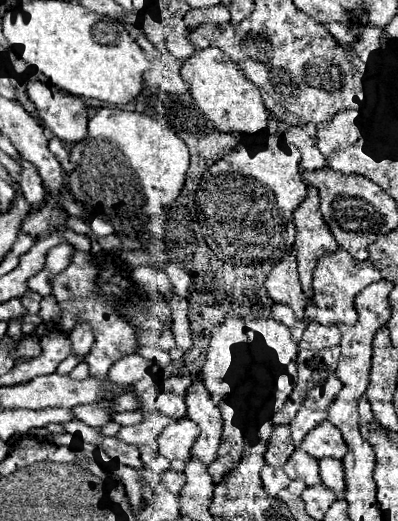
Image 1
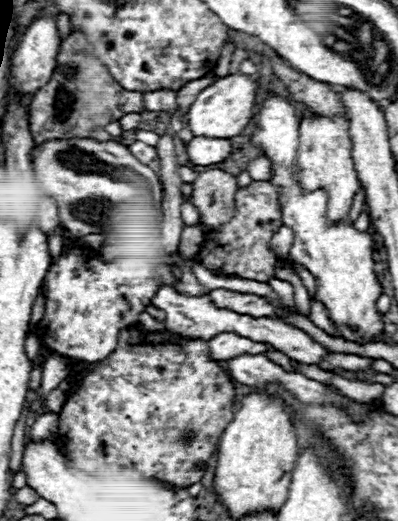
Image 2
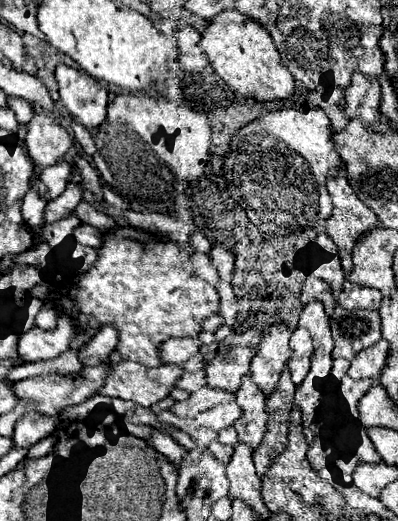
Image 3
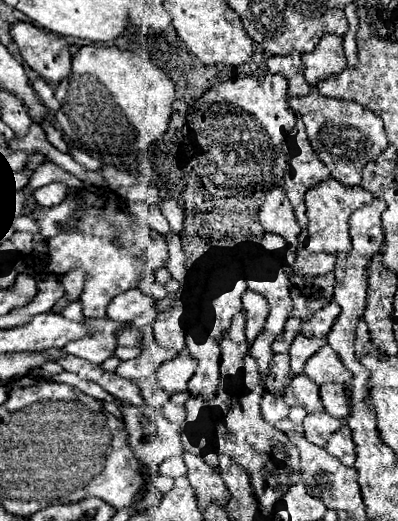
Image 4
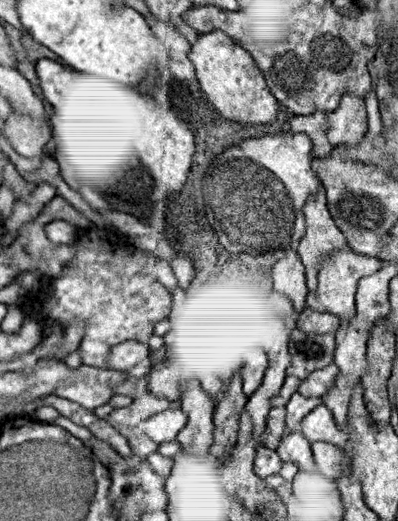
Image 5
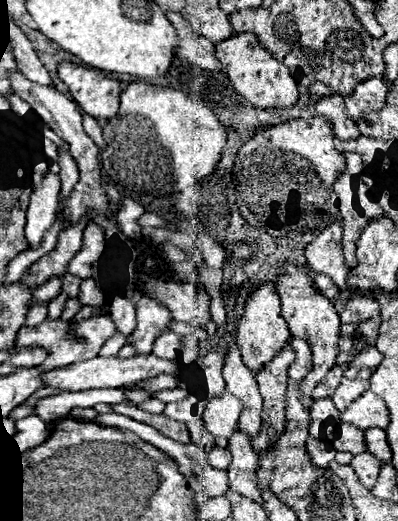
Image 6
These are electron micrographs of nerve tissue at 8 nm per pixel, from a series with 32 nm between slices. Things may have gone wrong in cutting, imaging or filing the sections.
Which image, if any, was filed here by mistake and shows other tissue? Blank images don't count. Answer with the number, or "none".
2

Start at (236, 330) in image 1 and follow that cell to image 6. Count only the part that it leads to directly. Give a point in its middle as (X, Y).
(262, 333)

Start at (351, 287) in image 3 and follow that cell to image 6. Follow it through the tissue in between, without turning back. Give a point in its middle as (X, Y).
(359, 309)

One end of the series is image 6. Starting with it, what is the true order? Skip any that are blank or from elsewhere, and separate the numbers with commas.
6, 1, 4, 5, 3

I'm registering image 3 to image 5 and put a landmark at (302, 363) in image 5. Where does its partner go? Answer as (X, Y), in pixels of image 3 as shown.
(348, 342)

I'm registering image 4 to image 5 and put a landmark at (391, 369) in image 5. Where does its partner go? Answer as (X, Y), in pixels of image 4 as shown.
(395, 305)

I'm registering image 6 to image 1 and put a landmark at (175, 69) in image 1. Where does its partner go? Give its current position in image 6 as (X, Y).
(211, 51)

